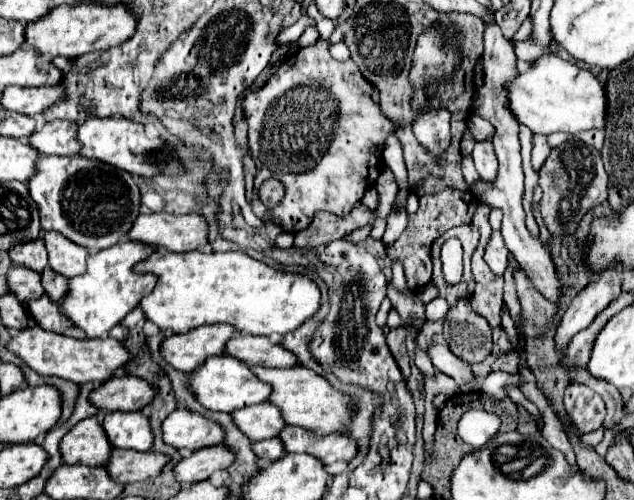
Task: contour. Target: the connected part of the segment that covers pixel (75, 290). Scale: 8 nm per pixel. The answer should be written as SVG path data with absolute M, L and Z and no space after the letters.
M136 240L116 244L104 252L88 256L88 270L82 276L70 280L70 290L62 300L62 312L74 322L76 328L82 328L88 338L102 338L114 328L124 316L138 306L138 302L150 294L158 282L158 276L140 274L134 270L136 264L144 262L156 248L144 248Z

